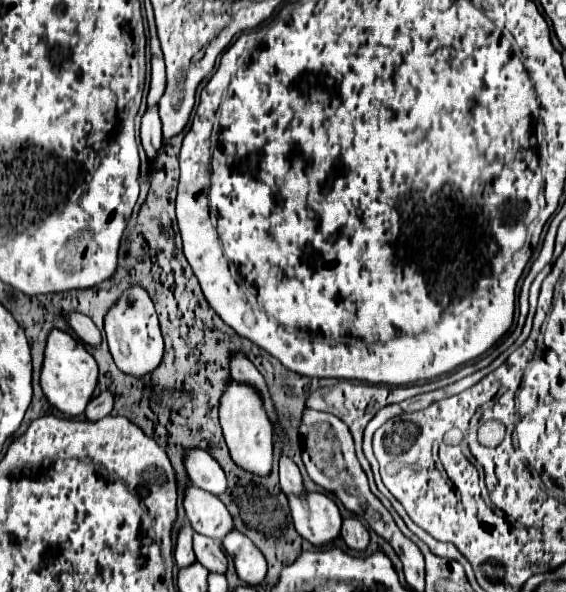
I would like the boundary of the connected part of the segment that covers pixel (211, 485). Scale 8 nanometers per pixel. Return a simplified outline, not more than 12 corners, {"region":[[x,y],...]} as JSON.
{"region":[[202,449],[186,455],[192,483],[212,495],[228,487],[222,467]]}

